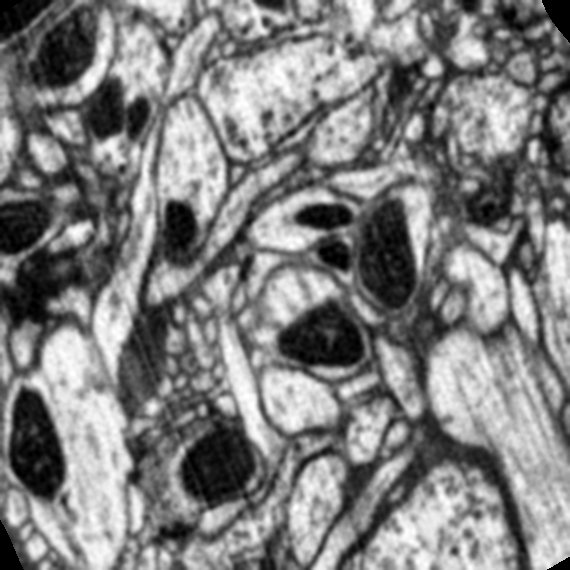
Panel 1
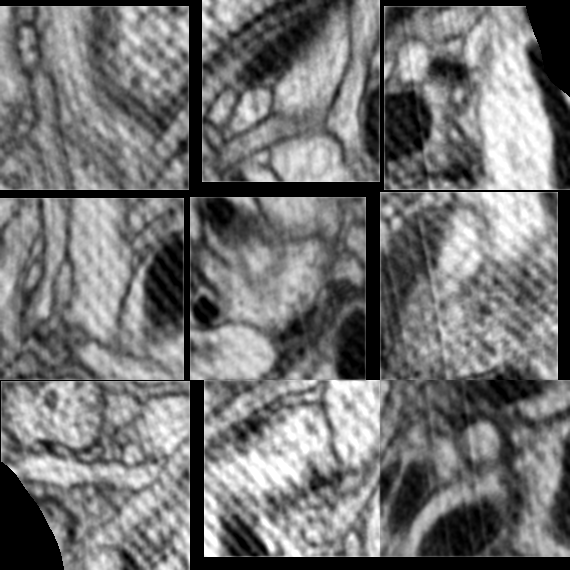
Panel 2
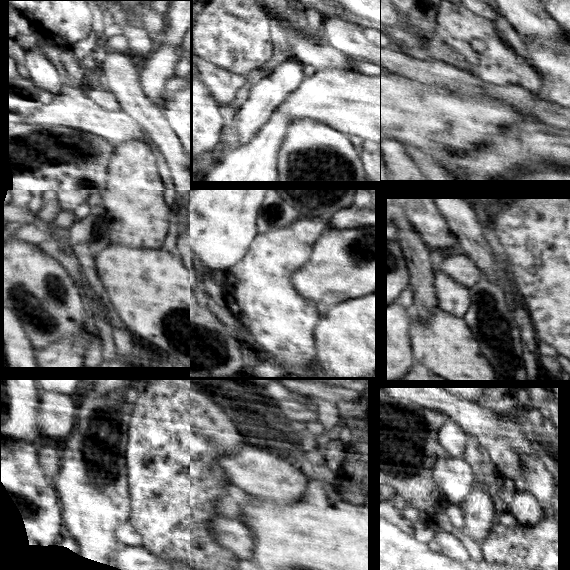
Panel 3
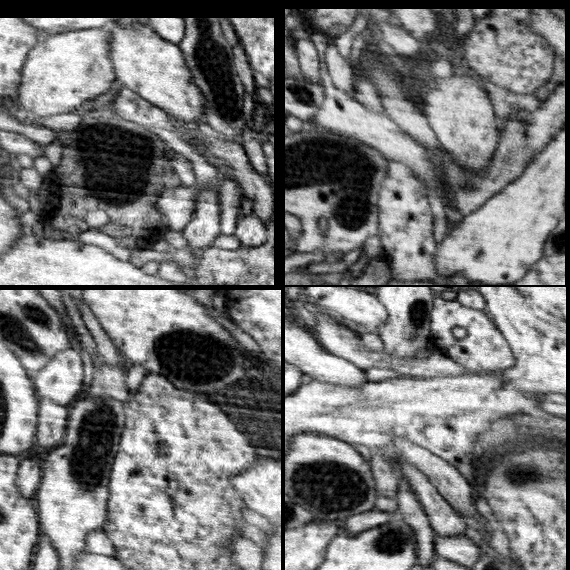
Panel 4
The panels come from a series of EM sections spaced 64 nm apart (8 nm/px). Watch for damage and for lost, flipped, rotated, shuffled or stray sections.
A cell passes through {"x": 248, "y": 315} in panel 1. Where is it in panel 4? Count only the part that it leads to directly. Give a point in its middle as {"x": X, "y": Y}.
{"x": 377, "y": 558}

